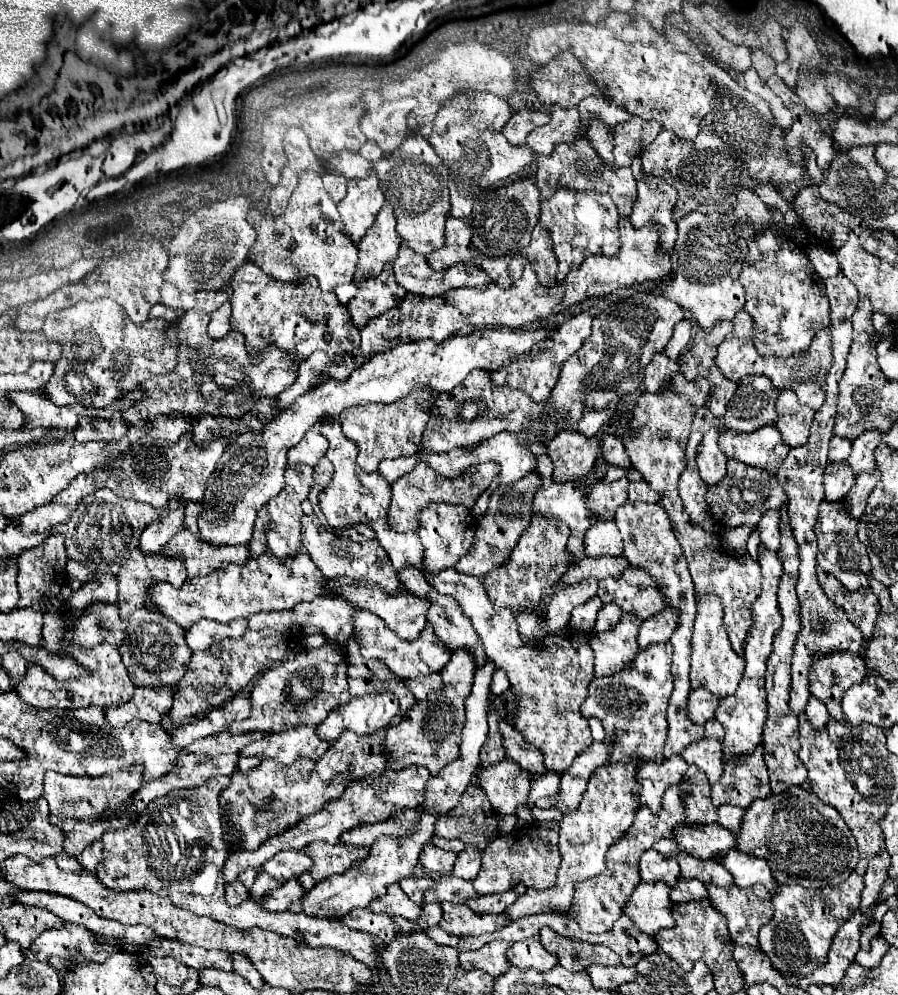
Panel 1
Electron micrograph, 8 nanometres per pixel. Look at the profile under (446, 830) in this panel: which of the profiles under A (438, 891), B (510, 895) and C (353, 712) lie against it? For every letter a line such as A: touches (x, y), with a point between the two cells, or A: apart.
A: apart
B: apart
C: apart

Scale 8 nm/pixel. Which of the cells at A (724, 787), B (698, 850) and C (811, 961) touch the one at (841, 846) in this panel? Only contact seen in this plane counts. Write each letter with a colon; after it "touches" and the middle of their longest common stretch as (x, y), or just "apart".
A: touches (758, 799)
B: touches (736, 840)
C: touches (818, 887)

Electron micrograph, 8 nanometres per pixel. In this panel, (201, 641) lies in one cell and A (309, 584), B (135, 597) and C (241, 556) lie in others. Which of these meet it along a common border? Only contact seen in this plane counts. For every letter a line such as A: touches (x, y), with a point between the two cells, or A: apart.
A: touches (217, 621)
B: touches (186, 641)
C: apart

